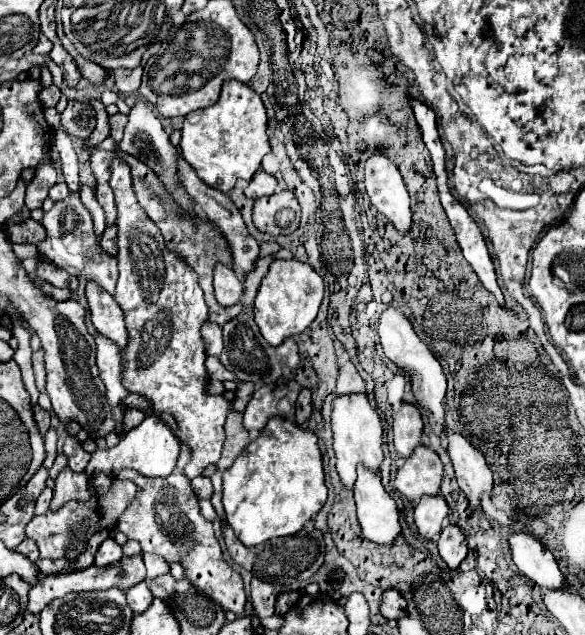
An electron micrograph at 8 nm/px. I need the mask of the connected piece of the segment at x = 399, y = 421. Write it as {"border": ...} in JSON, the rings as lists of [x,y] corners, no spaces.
{"border":[[[402,403],[400,411],[394,413],[392,443],[400,457],[408,457],[422,437],[422,415],[416,405]]]}

